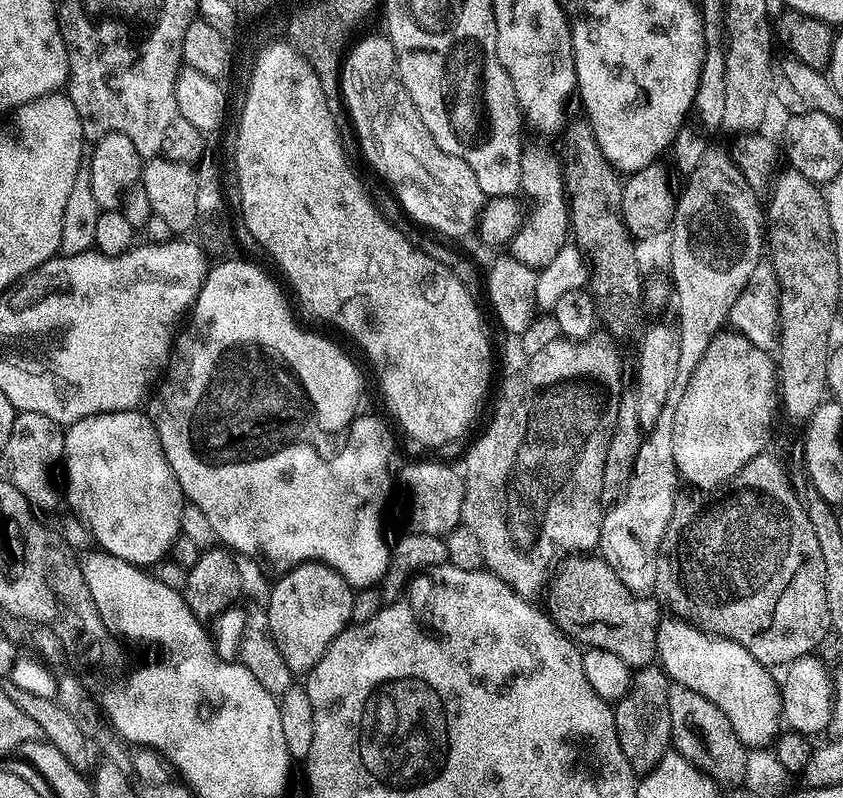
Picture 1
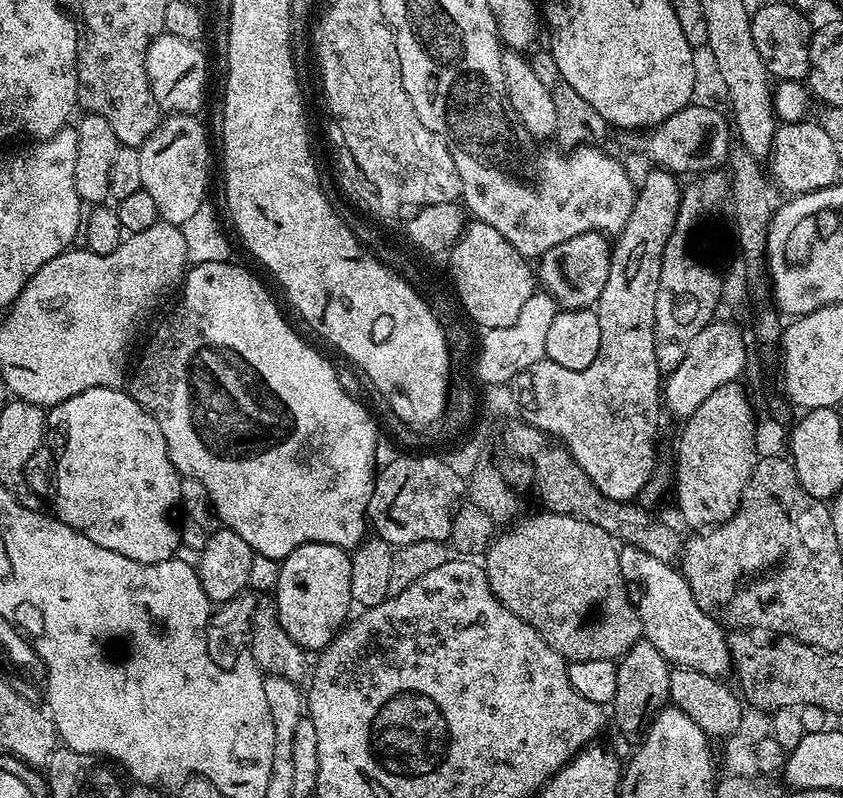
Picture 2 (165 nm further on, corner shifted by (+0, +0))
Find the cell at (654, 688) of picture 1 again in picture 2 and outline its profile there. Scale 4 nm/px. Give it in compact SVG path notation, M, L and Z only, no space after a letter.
M641 639L633 648L618 660L618 690L610 705L610 716L616 719L616 728L628 740L639 741L647 736L648 727L664 711L670 697L670 665L648 639Z

